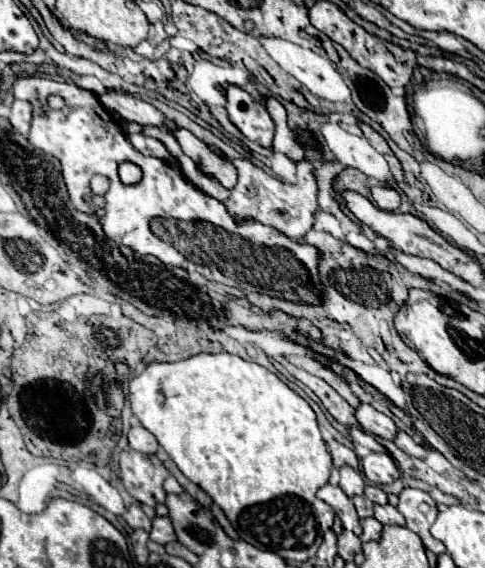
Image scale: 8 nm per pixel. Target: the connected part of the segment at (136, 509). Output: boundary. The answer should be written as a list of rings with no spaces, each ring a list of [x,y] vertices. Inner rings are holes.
[[[133,503],[131,507],[127,507],[127,511],[123,513],[123,519],[133,527],[133,529],[145,529],[145,531],[151,531],[151,519],[143,513],[141,509],[141,503]]]

